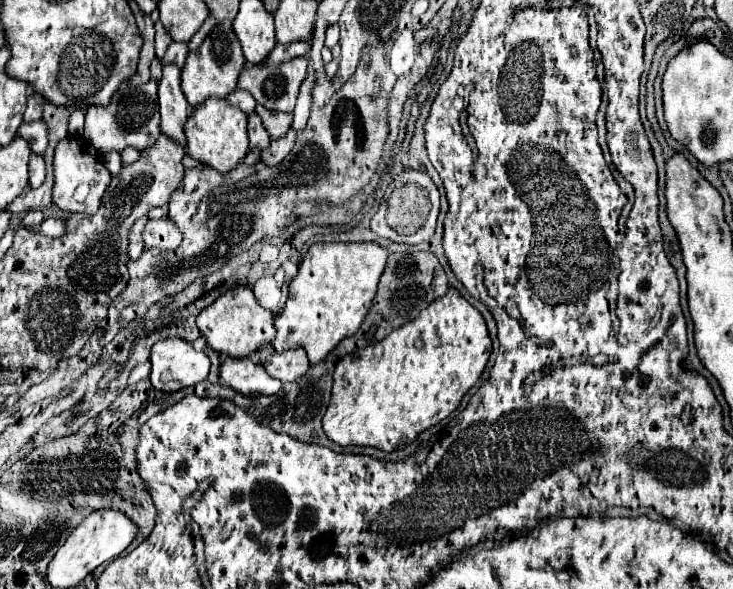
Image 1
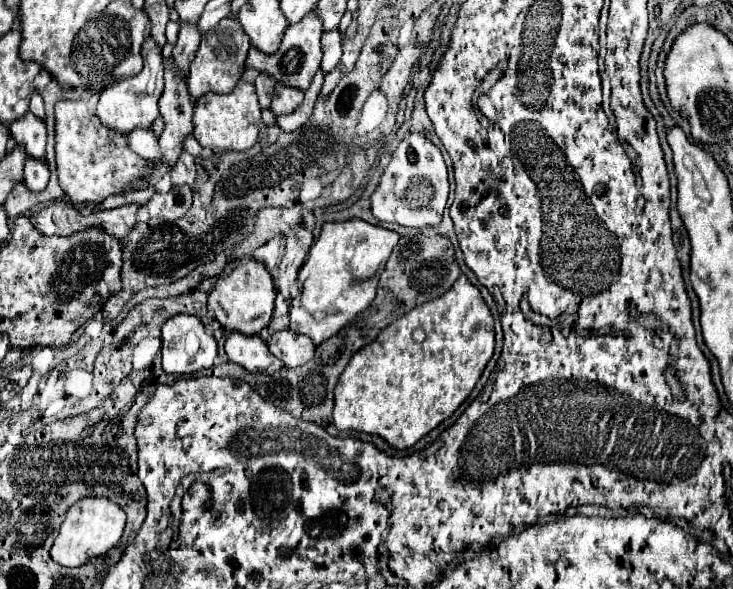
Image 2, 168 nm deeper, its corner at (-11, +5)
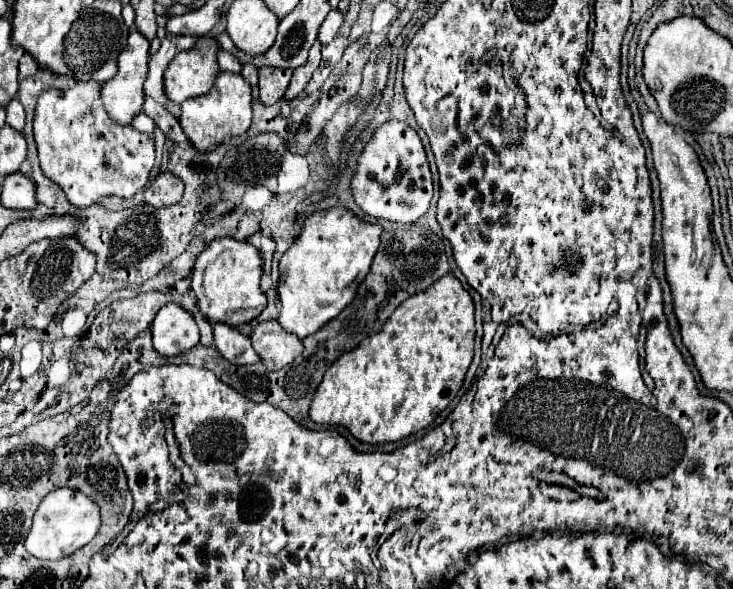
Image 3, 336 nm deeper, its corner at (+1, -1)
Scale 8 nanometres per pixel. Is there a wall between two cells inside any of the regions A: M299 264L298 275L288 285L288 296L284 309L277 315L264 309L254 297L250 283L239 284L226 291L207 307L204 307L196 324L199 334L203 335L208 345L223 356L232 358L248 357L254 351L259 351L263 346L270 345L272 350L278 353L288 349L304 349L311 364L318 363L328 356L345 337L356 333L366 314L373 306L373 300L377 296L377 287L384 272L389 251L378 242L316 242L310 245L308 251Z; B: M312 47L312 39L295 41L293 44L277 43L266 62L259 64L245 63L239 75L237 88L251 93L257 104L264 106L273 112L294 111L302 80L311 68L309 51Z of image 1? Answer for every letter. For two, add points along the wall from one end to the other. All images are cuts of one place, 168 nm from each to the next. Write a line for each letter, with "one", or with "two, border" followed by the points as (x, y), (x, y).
A: two, border (275, 315), (273, 322), (275, 334), (270, 344)
B: two, border (308, 54), (294, 56), (281, 63), (265, 62)

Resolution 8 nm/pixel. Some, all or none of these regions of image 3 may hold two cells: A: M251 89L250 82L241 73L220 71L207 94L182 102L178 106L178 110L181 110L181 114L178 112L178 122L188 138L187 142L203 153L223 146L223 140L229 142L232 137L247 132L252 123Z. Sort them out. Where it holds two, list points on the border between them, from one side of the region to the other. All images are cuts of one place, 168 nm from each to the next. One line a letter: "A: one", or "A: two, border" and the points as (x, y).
A: one

